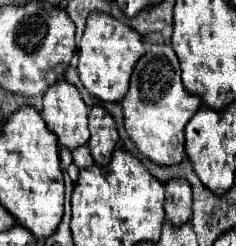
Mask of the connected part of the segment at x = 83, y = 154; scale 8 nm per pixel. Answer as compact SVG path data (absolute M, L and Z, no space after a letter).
M82 145L82 147L74 149L74 151L72 151L72 155L74 155L74 163L76 163L80 169L86 169L86 167L94 165L92 155L90 155L90 151L88 151L88 147L86 147L86 145Z

